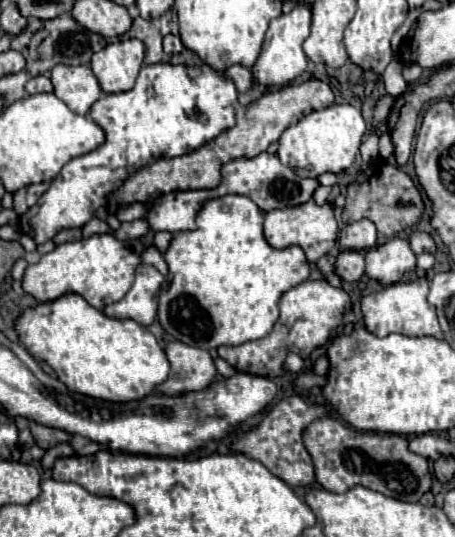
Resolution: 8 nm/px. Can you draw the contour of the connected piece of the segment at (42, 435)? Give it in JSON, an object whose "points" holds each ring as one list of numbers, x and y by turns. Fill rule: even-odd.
{"points":[[30,422,28,428,30,428,36,444,38,444,40,448,44,448,44,450,56,446,58,442,70,442,70,440,72,440,68,432,58,430,58,428,50,428,50,426,42,426,42,424,38,424,38,422]]}

